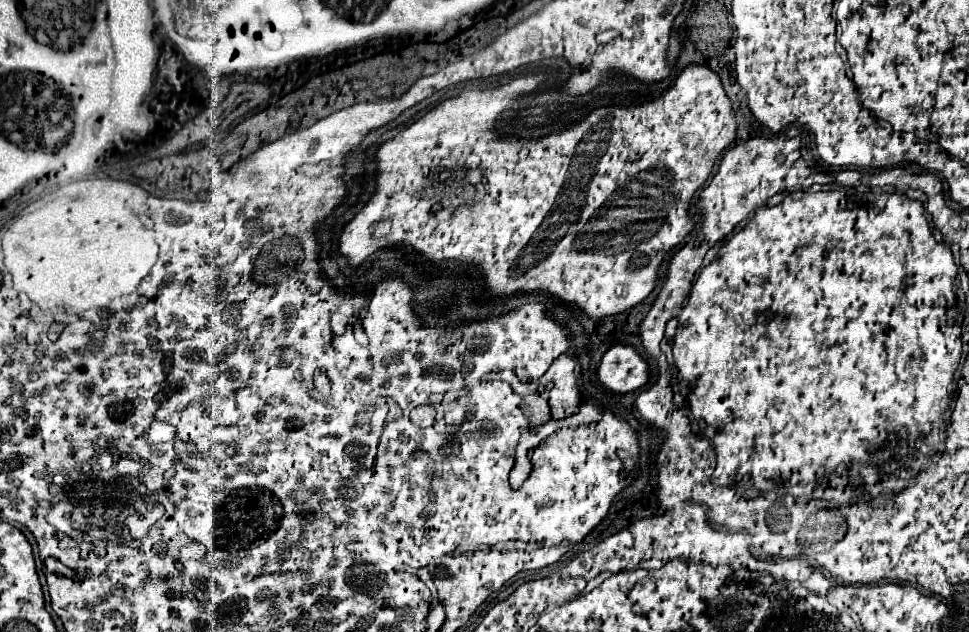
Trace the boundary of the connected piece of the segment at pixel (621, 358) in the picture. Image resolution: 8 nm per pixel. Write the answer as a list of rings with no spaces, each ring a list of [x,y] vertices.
[[[614,344],[604,352],[596,376],[612,392],[634,392],[648,382],[648,364],[632,346]]]

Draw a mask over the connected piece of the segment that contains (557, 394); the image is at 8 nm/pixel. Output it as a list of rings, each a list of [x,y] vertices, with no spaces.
[[[553,387],[548,392],[548,402],[553,419],[558,420],[564,416],[570,416],[576,412],[576,406],[580,402],[580,390],[578,388]]]

